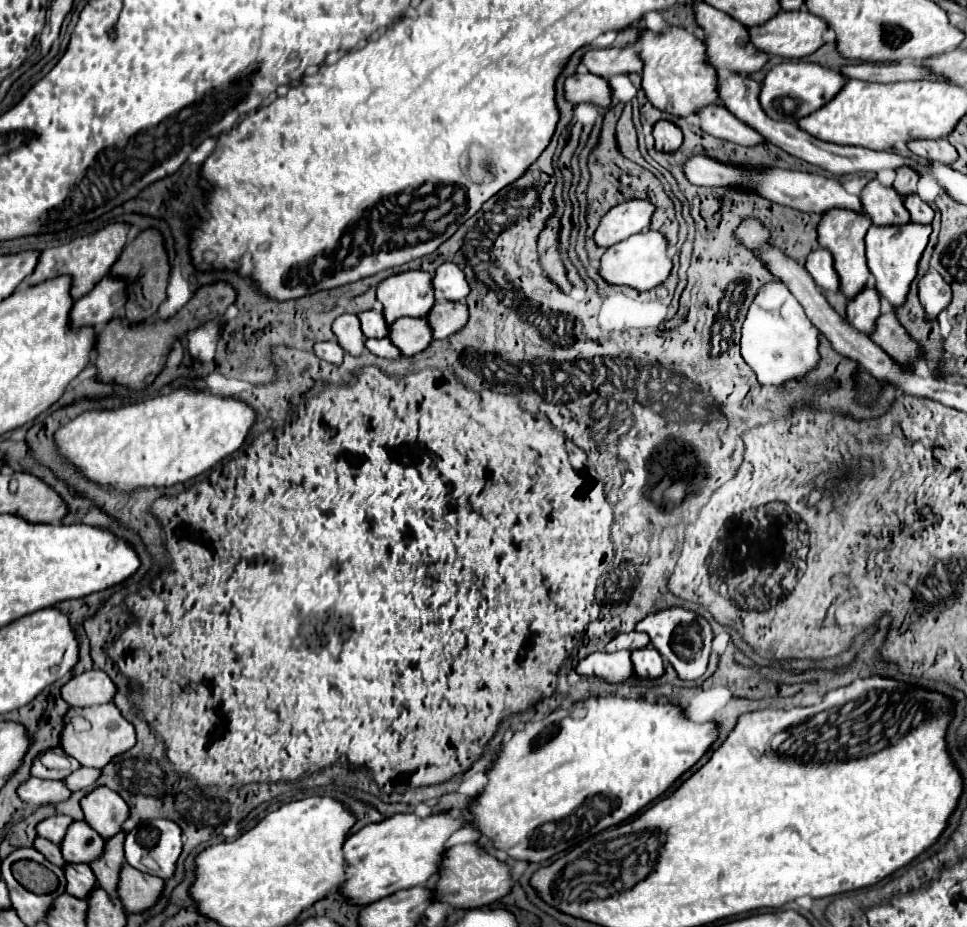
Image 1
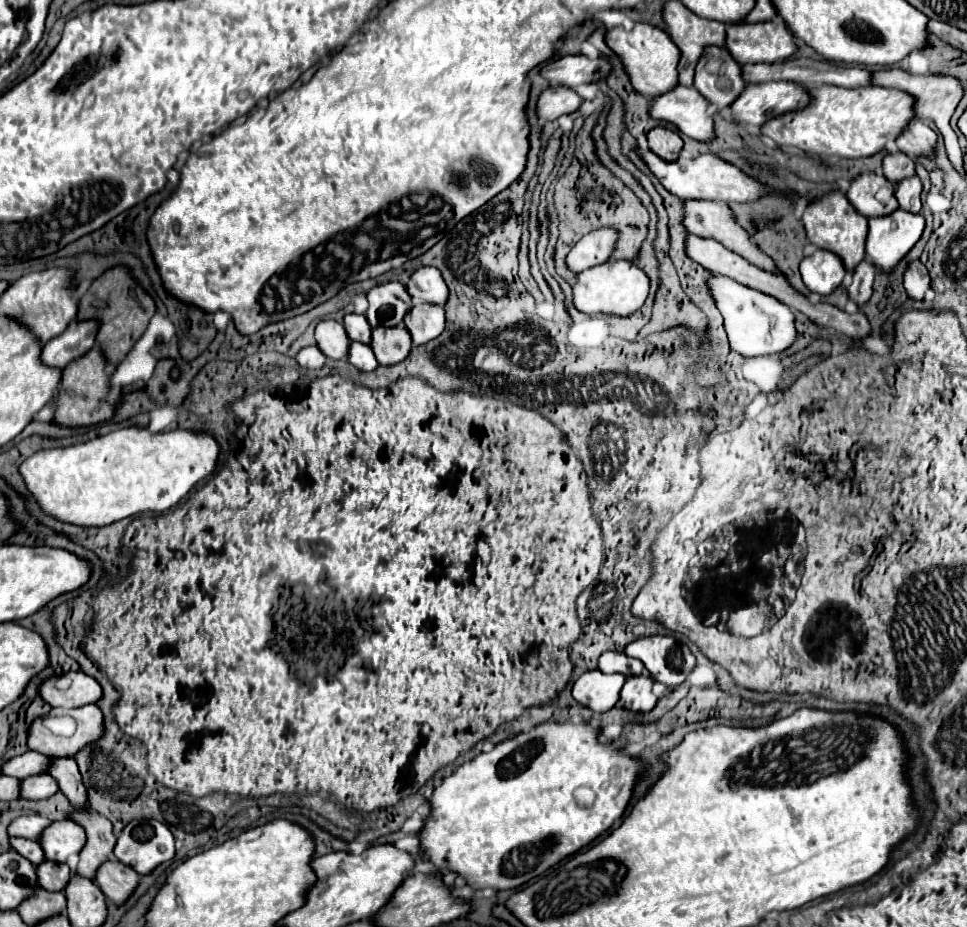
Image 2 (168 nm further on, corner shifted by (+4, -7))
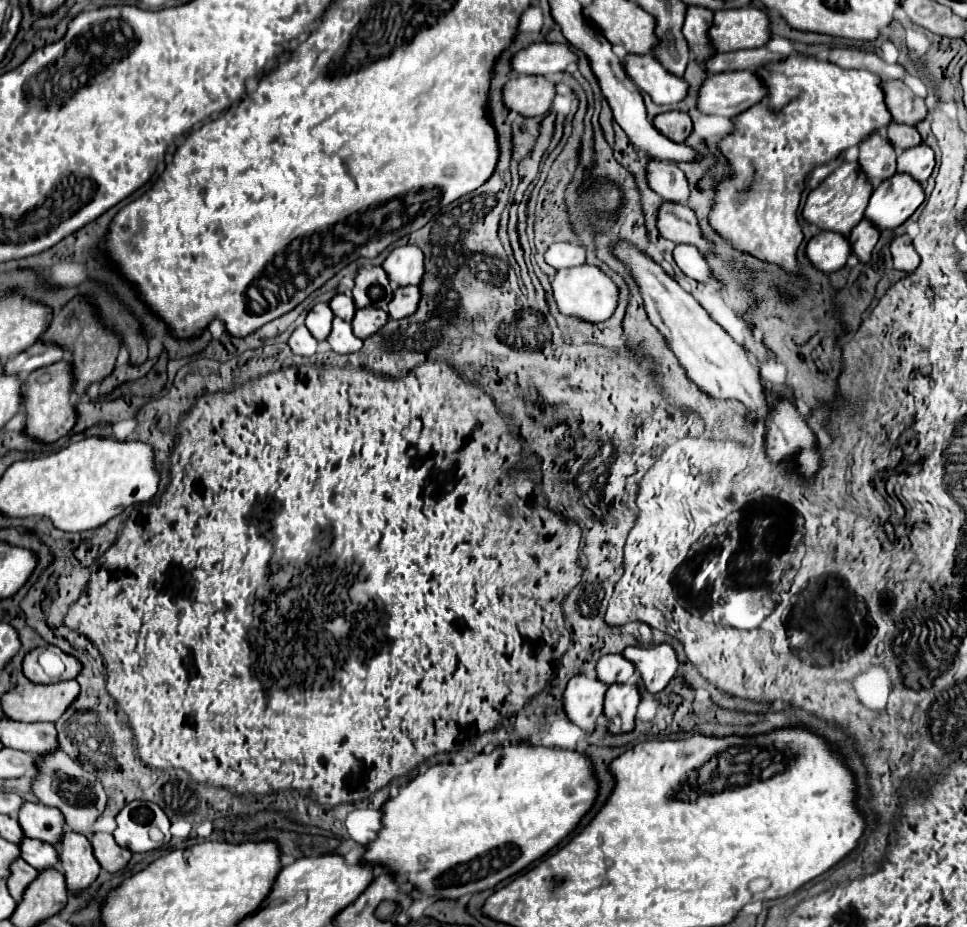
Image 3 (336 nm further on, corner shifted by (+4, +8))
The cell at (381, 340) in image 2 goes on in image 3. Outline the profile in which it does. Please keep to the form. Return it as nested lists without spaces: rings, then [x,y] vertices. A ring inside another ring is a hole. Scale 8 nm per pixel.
[[[358,308],[352,320],[352,332],[360,340],[372,336],[388,322],[388,314],[380,308]]]

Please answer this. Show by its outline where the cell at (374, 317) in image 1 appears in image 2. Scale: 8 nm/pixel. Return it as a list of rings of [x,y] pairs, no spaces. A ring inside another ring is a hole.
[[[346,315],[344,317],[344,327],[346,333],[352,341],[360,341],[360,343],[370,343],[370,335],[372,335],[372,327],[366,319],[366,315]]]

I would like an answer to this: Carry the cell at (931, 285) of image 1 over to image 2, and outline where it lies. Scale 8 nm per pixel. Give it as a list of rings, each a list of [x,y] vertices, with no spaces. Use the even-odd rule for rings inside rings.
[[[914,261],[904,273],[904,287],[910,299],[916,299],[916,301],[924,299],[926,291],[930,289],[930,275],[920,261]]]

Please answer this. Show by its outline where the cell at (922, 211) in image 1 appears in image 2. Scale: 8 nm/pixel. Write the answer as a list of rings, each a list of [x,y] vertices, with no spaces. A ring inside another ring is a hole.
[[[910,177],[910,179],[904,179],[902,183],[898,183],[896,199],[900,203],[900,209],[910,211],[910,213],[920,213],[920,207],[922,207],[920,191],[922,191],[922,185],[920,185],[918,177]]]

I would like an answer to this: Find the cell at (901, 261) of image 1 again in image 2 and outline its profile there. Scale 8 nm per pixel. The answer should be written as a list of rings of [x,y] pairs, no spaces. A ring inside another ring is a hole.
[[[902,209],[894,215],[872,217],[866,237],[866,257],[880,273],[892,273],[894,267],[910,253],[924,231],[924,217],[910,215]]]

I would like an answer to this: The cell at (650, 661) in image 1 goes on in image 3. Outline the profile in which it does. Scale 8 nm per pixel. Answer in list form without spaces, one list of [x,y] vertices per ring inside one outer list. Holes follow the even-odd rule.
[[[612,684],[604,696],[604,716],[608,718],[608,732],[620,734],[634,728],[636,708],[640,704],[638,686]]]

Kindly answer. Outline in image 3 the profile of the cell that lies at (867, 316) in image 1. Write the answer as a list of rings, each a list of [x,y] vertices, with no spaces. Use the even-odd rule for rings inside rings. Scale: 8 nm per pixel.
[[[866,218],[860,220],[852,228],[848,240],[852,244],[852,250],[862,258],[862,262],[868,262],[870,260],[872,250],[874,250],[876,242],[878,242],[878,236],[880,236],[880,230],[870,220],[866,220]]]

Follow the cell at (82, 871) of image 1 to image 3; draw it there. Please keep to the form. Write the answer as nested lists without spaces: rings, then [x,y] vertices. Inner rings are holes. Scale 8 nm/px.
[[[22,838],[20,842],[20,858],[24,858],[36,870],[58,866],[58,852],[52,844],[34,838]]]

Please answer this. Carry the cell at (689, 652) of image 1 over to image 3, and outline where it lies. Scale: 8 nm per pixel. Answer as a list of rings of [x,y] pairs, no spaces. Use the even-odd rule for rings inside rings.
[[[668,644],[652,646],[648,650],[630,646],[622,652],[622,656],[634,664],[634,670],[642,678],[642,686],[652,694],[662,692],[678,668],[676,654]]]

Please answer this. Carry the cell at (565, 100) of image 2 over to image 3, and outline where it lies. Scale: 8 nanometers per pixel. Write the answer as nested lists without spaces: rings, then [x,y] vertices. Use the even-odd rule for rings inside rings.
[[[518,76],[504,84],[502,102],[508,112],[542,116],[554,98],[554,84],[542,76]]]

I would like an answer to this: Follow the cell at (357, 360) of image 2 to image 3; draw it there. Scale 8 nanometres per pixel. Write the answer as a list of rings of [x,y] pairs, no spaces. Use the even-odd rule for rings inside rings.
[[[334,318],[332,332],[328,334],[326,342],[336,354],[352,354],[352,352],[358,352],[358,348],[362,348],[362,340],[358,340],[350,332],[350,324],[344,322],[342,318]]]

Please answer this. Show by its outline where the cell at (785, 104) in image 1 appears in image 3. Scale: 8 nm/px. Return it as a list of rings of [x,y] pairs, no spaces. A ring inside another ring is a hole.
[[[722,72],[710,74],[698,92],[696,106],[702,114],[734,118],[750,108],[766,94],[764,84],[754,72]]]

